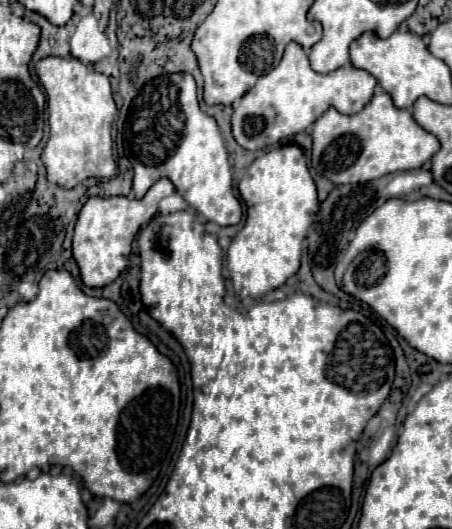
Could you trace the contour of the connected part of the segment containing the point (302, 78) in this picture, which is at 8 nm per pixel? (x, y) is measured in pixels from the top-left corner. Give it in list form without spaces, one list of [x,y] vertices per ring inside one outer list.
[[[290,42],[284,50],[280,64],[262,76],[252,90],[248,90],[234,106],[232,134],[234,140],[246,150],[262,150],[278,144],[284,138],[306,132],[328,108],[336,108],[342,114],[358,114],[366,102],[370,102],[376,88],[376,78],[366,70],[358,70],[350,64],[330,72],[316,74],[310,68],[308,56],[296,42]]]

